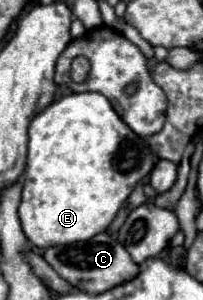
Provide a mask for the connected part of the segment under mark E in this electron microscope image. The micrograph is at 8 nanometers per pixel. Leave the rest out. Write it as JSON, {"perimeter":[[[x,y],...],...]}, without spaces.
{"perimeter":[[[71,93],[53,101],[29,125],[27,167],[19,217],[27,239],[41,249],[71,245],[103,233],[139,181],[155,165],[149,143],[133,133],[101,93]]]}

